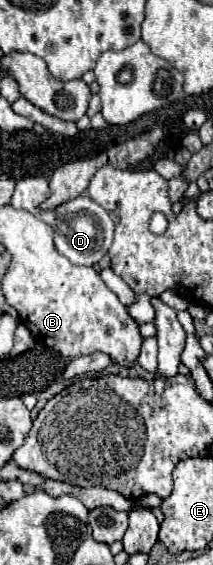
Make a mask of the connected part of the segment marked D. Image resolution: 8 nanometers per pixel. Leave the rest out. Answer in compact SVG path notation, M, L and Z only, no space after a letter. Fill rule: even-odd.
M80 195L72 201L66 201L62 207L56 207L52 211L52 217L42 217L42 221L54 227L54 245L56 245L58 253L62 253L74 265L88 265L88 267L98 265L100 259L110 249L112 235L114 235L114 221L108 215L108 211L104 207L100 207L98 203L94 203L88 195ZM76 213L86 213L88 219L76 221L74 219Z

